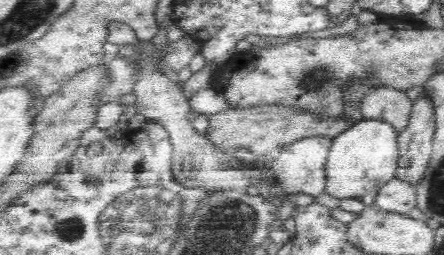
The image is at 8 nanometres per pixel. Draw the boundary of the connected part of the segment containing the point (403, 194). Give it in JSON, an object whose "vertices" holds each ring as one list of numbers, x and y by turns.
{"vertices":[[394,177,381,187,374,204,386,211,394,211,406,215,412,209,416,209,416,195,416,183]]}

